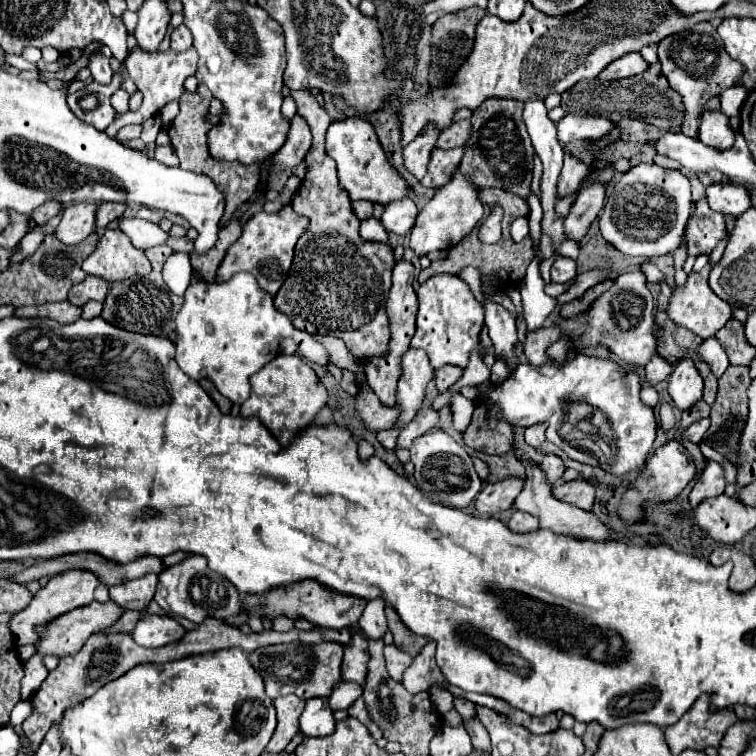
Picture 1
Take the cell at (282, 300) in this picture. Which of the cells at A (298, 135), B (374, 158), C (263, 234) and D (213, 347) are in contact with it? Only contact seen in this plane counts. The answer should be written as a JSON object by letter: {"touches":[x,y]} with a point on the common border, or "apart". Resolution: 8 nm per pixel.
{"A":{"touches":[310,132]},"B":{"touches":[335,165]},"C":{"touches":[294,246]},"D":{"touches":[289,318]}}

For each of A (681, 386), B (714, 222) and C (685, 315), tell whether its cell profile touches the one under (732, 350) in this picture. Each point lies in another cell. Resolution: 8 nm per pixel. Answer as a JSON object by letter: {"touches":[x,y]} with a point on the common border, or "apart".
{"A":"apart","B":"apart","C":{"touches":[722,326]}}

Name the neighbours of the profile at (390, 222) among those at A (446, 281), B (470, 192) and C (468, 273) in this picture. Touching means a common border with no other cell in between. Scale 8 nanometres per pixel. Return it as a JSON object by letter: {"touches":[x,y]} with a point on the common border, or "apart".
{"A":"apart","B":{"touches":[414,222]},"C":"apart"}

